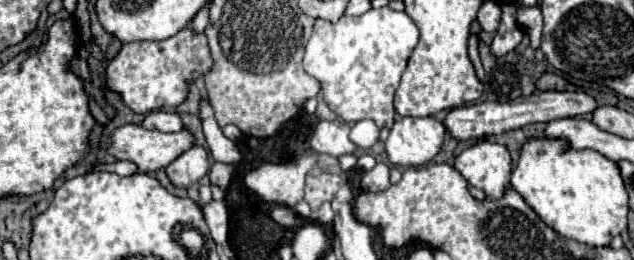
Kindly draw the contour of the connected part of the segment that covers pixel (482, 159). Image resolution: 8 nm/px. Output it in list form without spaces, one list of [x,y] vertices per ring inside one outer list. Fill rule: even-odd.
[[[480,140],[456,156],[454,168],[468,184],[484,190],[488,200],[498,200],[510,184],[510,162],[506,146]]]

